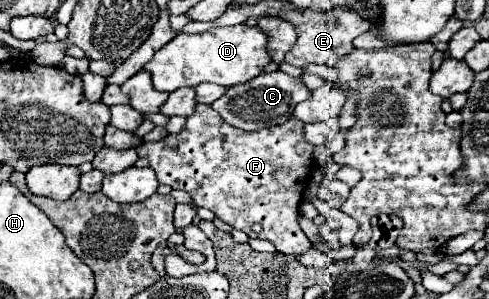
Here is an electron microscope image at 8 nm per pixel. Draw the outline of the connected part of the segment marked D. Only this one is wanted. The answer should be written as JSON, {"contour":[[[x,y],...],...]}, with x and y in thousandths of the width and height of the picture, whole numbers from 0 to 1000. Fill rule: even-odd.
{"contour":[[[479,84],[479,90],[438,90],[409,117],[364,110],[344,151],[323,164],[315,191],[294,217],[307,244],[319,304],[352,311],[368,291],[401,291],[405,278],[446,278],[474,291],[503,278],[536,244],[552,211],[544,177],[544,117],[528,90]]]}

